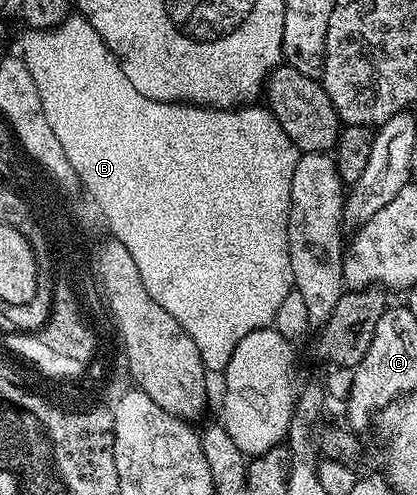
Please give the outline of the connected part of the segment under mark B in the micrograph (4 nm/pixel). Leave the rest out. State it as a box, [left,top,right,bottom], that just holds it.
[22,16,298,371]

